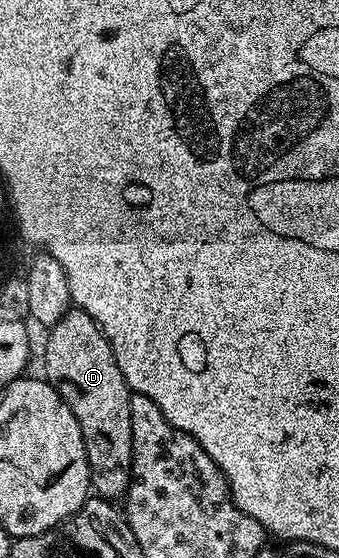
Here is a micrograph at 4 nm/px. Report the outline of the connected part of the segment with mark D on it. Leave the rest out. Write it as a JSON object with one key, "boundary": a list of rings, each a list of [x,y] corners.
{"boundary":[[[70,308],[67,314],[56,325],[50,326],[47,337],[47,350],[43,353],[43,369],[45,379],[61,395],[61,399],[73,411],[77,423],[81,427],[81,435],[85,443],[85,455],[89,463],[92,490],[100,497],[108,499],[122,498],[131,486],[131,452],[133,451],[133,427],[129,415],[129,403],[132,391],[127,386],[125,375],[121,375],[121,367],[117,367],[117,359],[99,330],[99,324],[83,309]]]}

